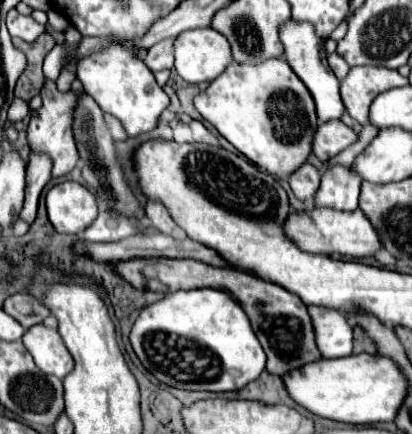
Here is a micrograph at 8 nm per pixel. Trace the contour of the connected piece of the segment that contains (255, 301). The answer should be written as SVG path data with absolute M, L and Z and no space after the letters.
M153 257L153 259L129 259L117 263L117 271L123 279L127 279L137 289L149 289L159 293L173 293L179 289L199 289L199 287L215 287L219 291L231 293L235 301L247 313L251 327L267 353L267 371L273 375L287 375L295 369L301 369L307 363L315 363L321 357L321 351L315 343L313 321L307 313L307 307L299 297L281 289L275 283L261 281L251 273L237 271L233 267L211 267L207 263L195 259L167 259L167 257Z

